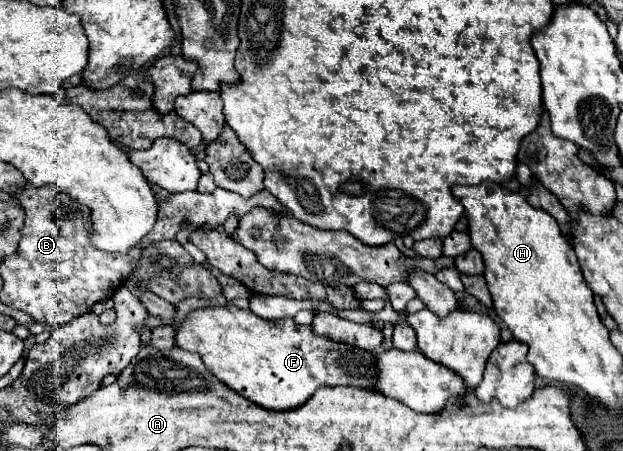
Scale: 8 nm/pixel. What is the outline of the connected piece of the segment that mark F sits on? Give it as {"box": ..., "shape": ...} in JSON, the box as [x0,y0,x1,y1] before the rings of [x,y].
{"box":[174,304,374,410],"shape":[[[234,304],[192,310],[176,328],[174,334],[176,348],[198,352],[202,356],[204,366],[212,372],[222,384],[228,384],[240,396],[260,404],[262,408],[272,410],[290,410],[300,406],[300,402],[308,400],[320,386],[358,386],[374,390],[374,354],[358,348],[350,348],[346,344],[324,340],[322,336],[312,334],[310,326],[298,326],[292,318],[284,320],[264,320],[252,310],[240,310]]]}

